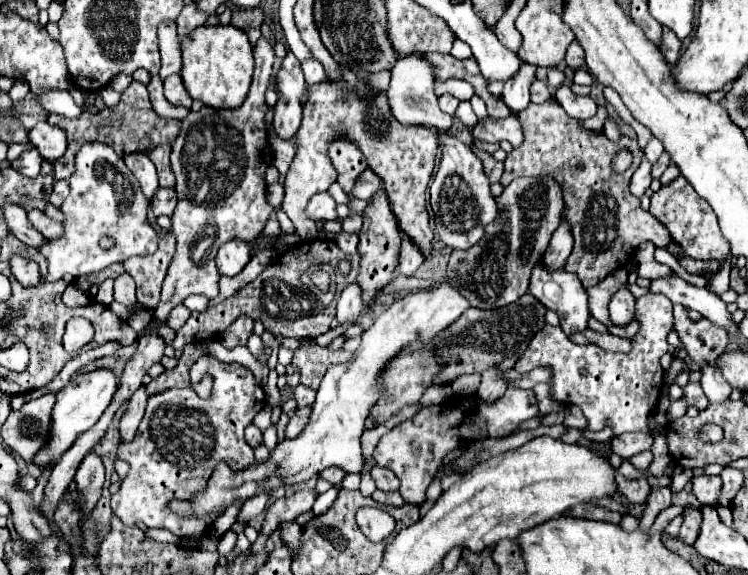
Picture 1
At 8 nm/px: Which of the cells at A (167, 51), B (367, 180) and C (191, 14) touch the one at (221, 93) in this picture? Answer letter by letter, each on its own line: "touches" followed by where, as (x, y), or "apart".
A: touches (181, 57)
B: apart
C: touches (192, 32)

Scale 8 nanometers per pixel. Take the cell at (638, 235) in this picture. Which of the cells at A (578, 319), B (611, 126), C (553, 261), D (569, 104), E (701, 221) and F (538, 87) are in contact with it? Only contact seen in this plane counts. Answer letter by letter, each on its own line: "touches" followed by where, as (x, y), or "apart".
A: touches (575, 276)
B: touches (610, 139)
C: touches (572, 237)
D: touches (564, 110)
E: touches (661, 224)
F: touches (541, 101)

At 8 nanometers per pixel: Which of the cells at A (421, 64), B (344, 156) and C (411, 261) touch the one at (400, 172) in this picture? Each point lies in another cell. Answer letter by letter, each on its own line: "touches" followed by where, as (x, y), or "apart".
A: touches (404, 124)
B: touches (346, 141)
C: touches (415, 244)

